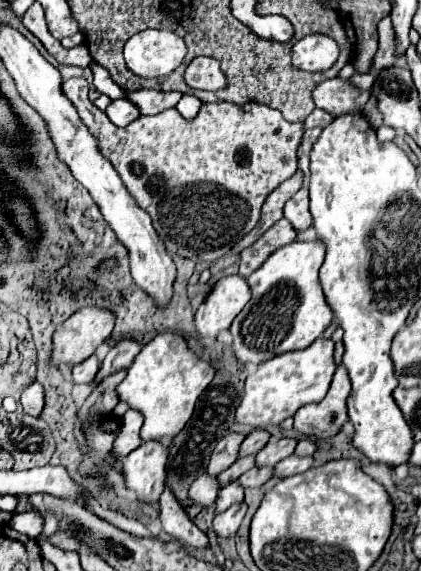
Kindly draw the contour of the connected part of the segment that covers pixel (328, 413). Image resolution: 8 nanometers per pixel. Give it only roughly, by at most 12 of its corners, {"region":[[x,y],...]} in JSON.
{"region":[[344,366],[326,398],[294,414],[294,430],[326,440],[348,422],[350,380]]}

